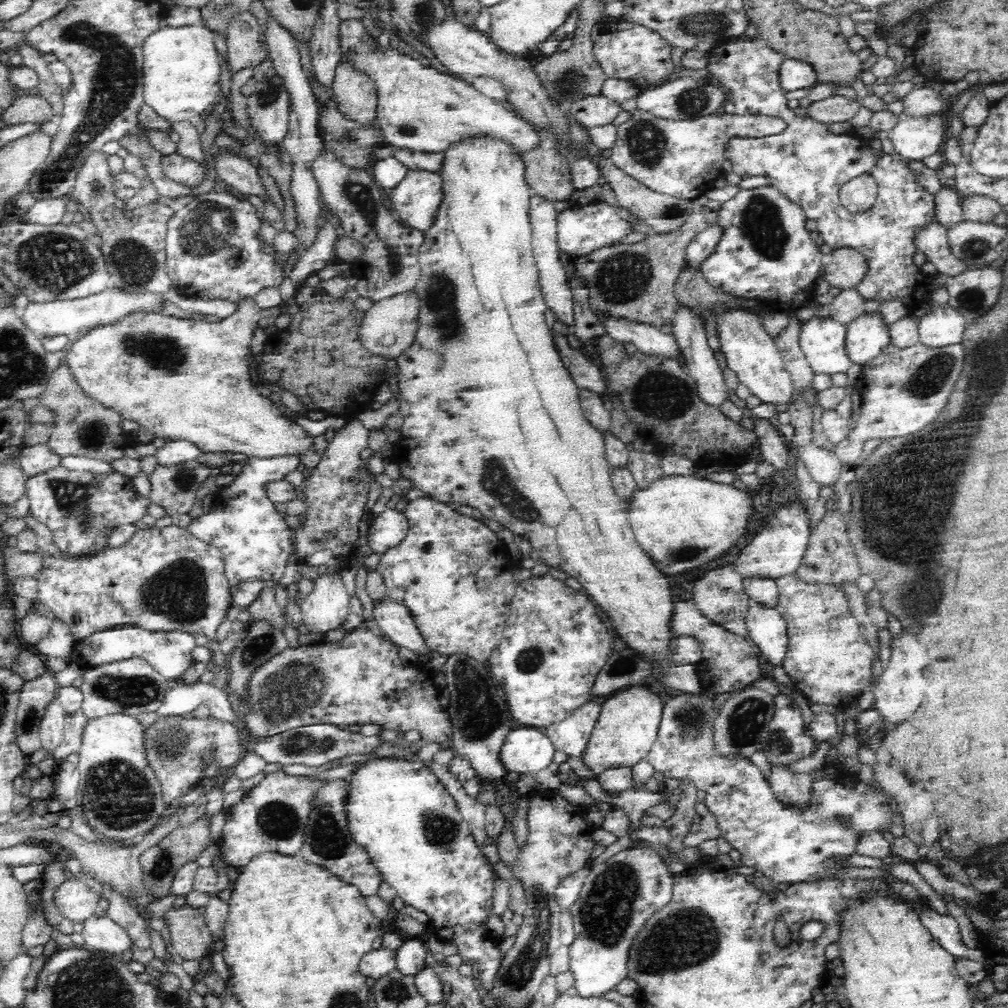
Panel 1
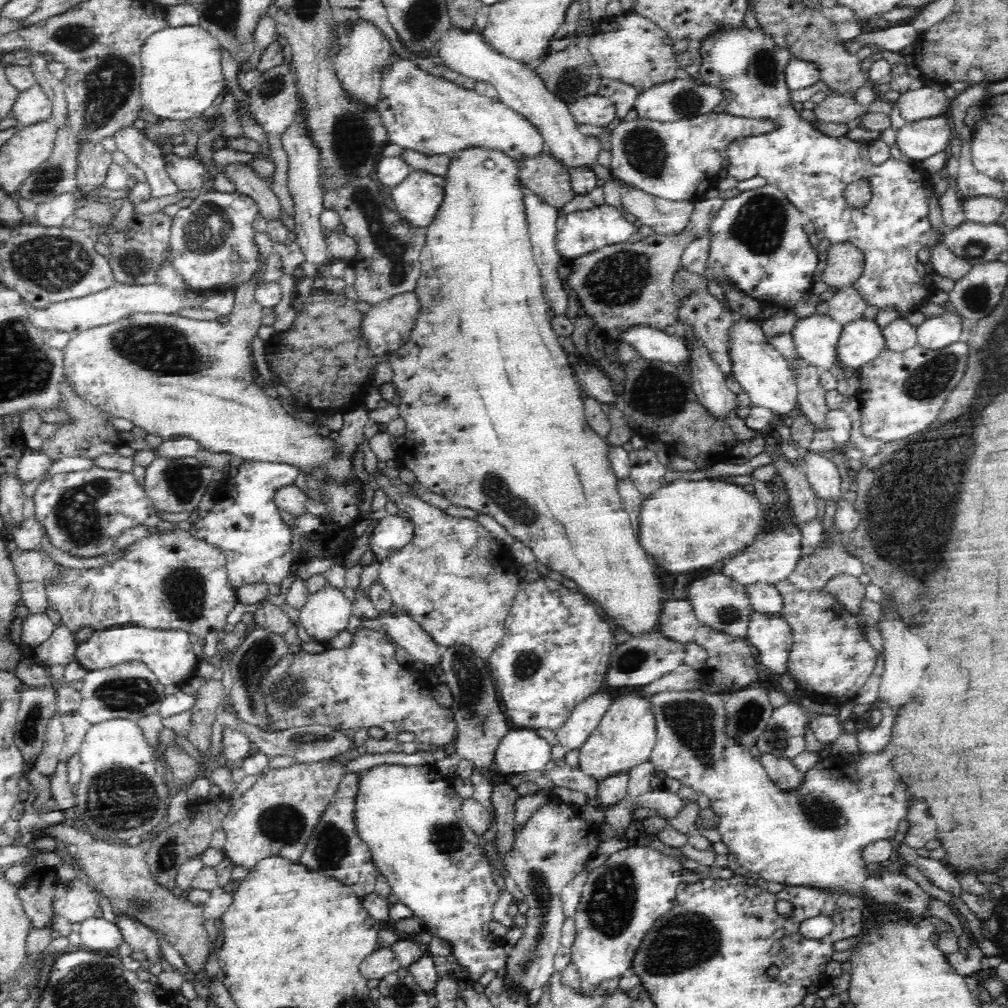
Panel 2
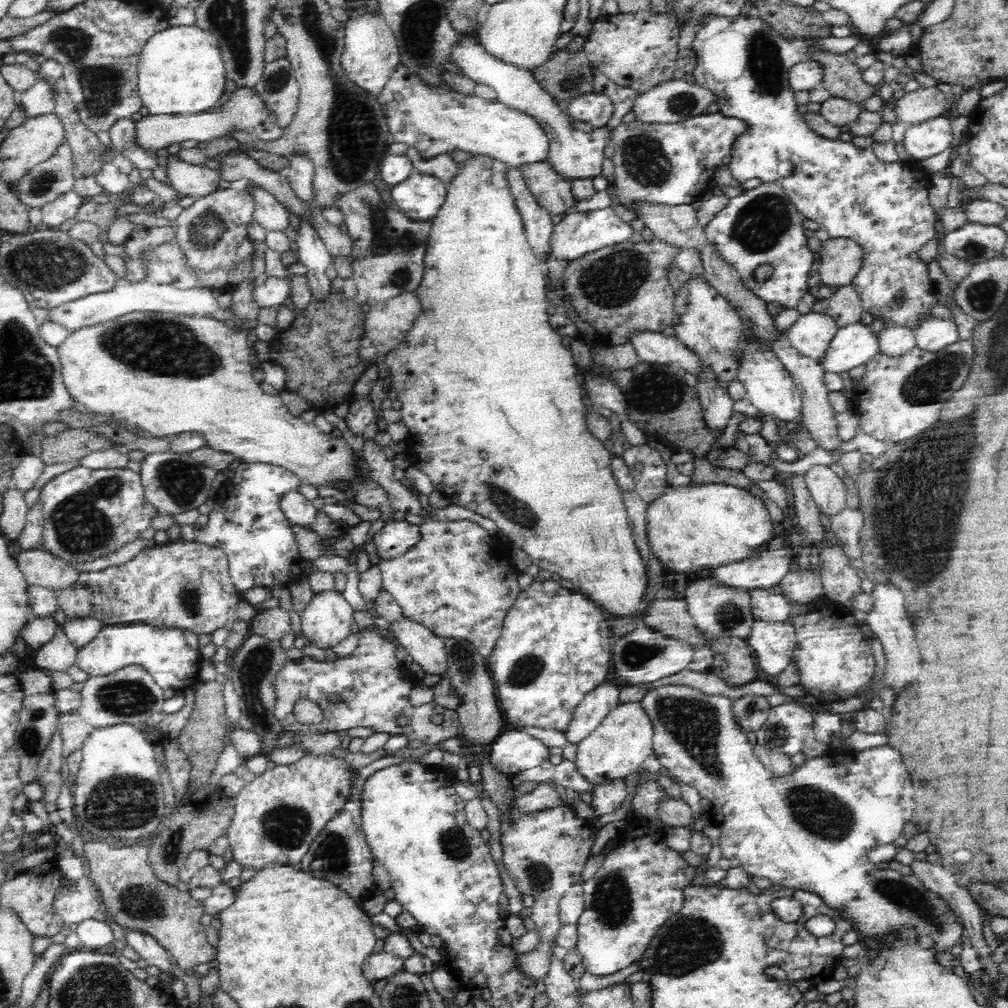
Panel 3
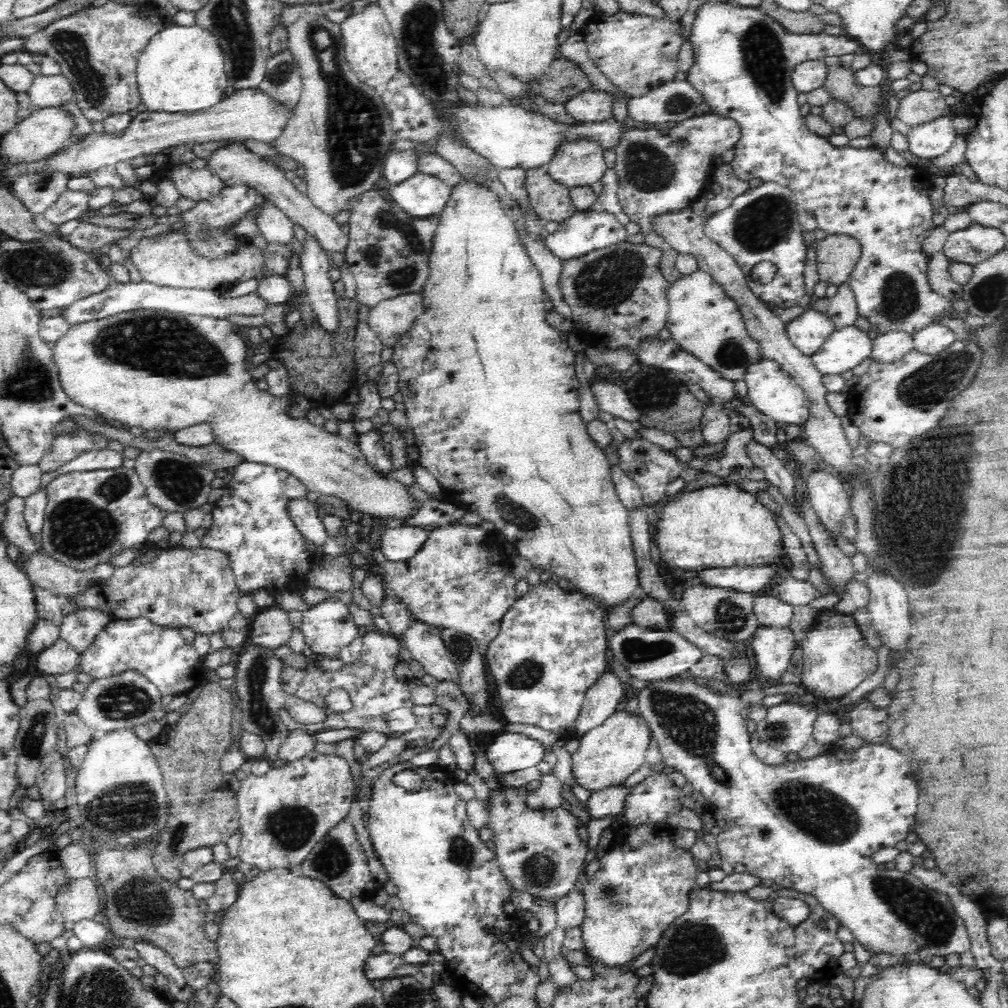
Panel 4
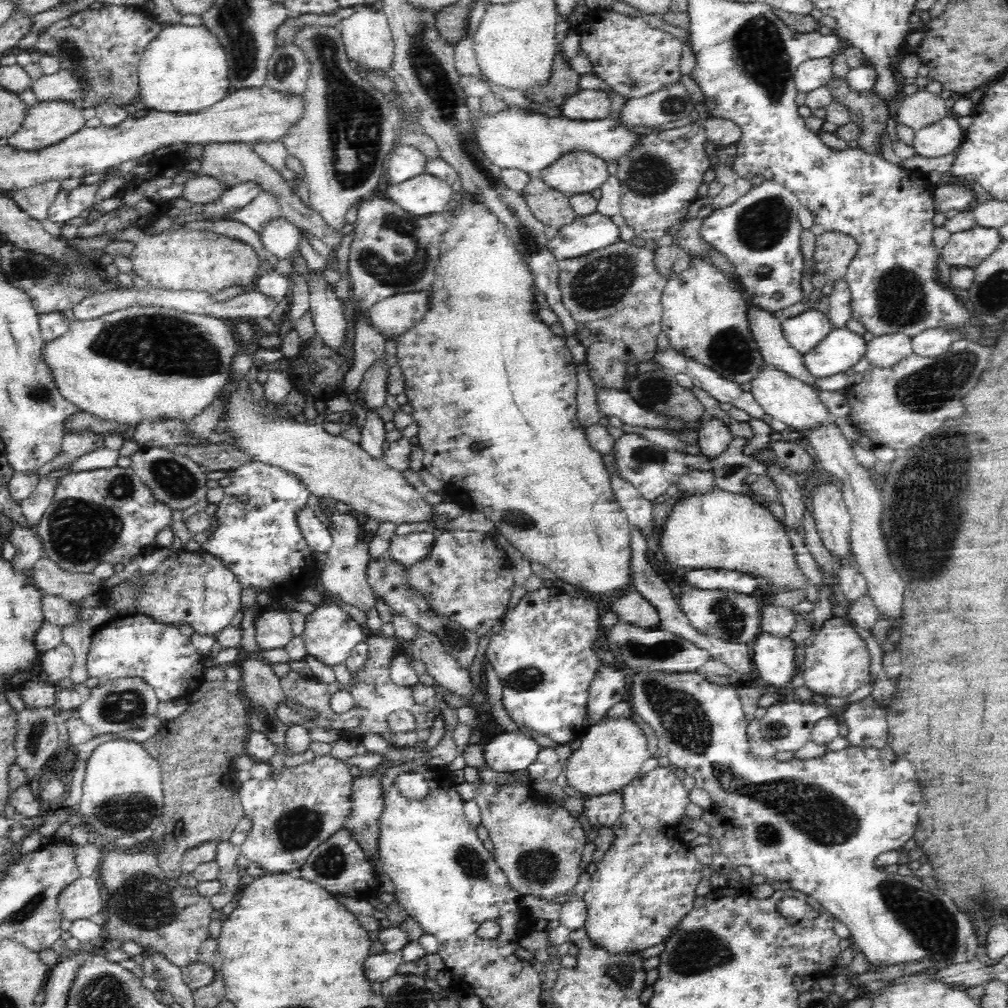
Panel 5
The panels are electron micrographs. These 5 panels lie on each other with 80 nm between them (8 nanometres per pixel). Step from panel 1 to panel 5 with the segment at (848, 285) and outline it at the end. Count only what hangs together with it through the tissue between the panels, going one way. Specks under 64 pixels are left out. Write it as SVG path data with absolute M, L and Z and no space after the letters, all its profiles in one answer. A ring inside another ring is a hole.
M824 232L817 236L814 252L815 270L828 282L845 278L850 263L858 255L860 246L851 236Z

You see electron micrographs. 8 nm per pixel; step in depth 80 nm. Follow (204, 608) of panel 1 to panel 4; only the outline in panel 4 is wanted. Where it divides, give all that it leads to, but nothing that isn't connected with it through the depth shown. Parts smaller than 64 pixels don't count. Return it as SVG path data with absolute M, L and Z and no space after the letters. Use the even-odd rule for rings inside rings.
M167 546L158 548L156 556L144 564L131 564L114 567L114 572L108 578L99 580L92 576L88 588L80 594L66 599L76 608L76 611L100 611L108 615L112 621L130 621L147 619L158 627L192 628L194 633L212 635L229 629L229 622L238 613L238 602L242 592L236 585L234 575L226 552L205 546Z

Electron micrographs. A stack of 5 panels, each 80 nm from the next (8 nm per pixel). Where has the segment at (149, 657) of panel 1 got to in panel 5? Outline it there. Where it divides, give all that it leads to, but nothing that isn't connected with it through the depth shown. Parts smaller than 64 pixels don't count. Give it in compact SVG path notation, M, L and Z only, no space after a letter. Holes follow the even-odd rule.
M133 614L129 617L115 618L96 632L87 654L86 669L88 675L101 681L114 680L125 676L136 676L144 679L154 687L160 701L187 697L192 699L206 685L204 682L205 656L202 656L190 642L182 636L176 626L162 625L148 616Z

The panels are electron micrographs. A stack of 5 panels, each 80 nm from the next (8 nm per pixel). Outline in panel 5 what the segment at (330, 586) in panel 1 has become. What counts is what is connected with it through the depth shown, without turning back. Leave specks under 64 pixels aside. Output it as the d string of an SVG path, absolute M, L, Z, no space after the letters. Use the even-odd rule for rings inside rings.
M319 604L316 610L305 618L306 628L301 636L305 640L307 655L314 656L324 665L334 667L345 664L348 652L357 642L364 640L364 630L351 616L346 614L338 604Z

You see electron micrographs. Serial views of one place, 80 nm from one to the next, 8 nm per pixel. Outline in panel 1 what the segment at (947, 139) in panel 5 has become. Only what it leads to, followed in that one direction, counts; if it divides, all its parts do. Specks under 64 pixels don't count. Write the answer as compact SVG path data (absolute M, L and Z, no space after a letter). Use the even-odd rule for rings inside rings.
M938 114L904 117L889 131L894 156L904 162L922 161L938 153L944 143L946 130L944 118Z

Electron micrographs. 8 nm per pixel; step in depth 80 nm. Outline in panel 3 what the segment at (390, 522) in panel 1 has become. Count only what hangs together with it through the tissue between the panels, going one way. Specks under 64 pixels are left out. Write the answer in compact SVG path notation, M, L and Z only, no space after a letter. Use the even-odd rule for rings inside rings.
M389 517L380 522L380 528L373 534L377 555L384 560L393 559L410 548L419 539L418 527L410 521Z

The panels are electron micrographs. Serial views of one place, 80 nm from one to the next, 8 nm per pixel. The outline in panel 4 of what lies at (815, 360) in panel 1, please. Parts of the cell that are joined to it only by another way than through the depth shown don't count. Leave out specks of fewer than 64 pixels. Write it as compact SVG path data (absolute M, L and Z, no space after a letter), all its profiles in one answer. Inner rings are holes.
M811 307L786 325L791 343L806 356L814 356L836 329L830 317Z

